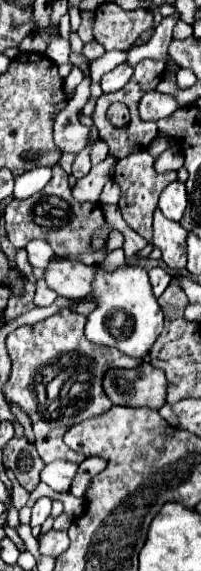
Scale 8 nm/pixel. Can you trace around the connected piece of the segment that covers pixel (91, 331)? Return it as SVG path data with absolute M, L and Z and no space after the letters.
M98 265L94 275L94 291L90 293L90 301L96 303L96 309L86 317L84 335L92 343L100 343L106 347L116 347L128 357L146 357L156 337L164 327L164 313L158 305L154 291L148 281L148 271L140 265L122 265L114 271L106 271Z

